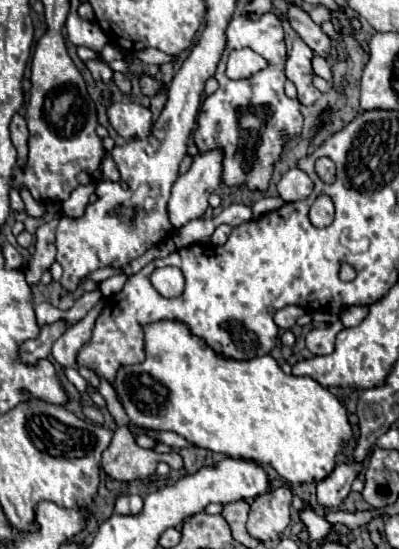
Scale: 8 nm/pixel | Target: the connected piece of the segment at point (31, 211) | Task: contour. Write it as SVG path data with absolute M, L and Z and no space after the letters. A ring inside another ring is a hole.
M20 187L20 195L22 195L22 201L24 201L24 205L26 205L28 215L30 215L30 217L42 217L44 205L38 203L38 201L28 193L28 189L24 189L24 187Z

